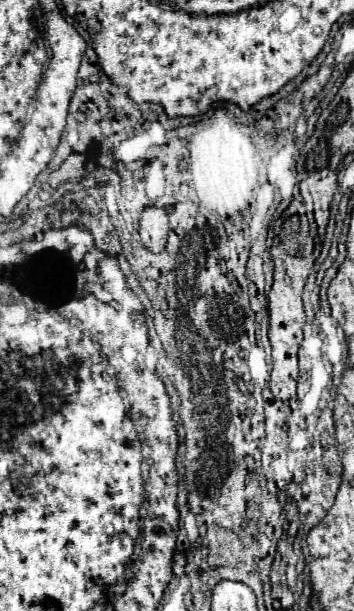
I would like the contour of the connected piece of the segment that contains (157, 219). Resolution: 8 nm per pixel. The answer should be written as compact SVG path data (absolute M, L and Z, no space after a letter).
M148 207L142 213L140 219L140 243L152 251L152 253L162 253L166 247L166 237L168 237L168 215L164 209Z

